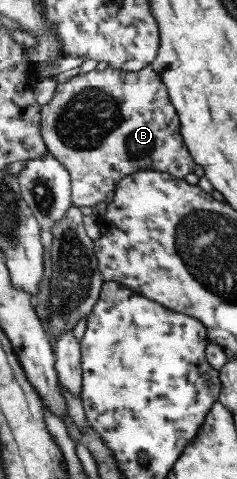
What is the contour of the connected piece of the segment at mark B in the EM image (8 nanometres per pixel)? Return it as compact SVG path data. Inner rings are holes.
M146 65L144 68L134 72L118 71L107 66L102 71L96 71L94 69L93 71L86 73L78 73L66 80L66 82L57 83L52 98L40 107L39 115L39 129L41 139L45 144L45 150L47 150L47 152L49 152L58 162L60 162L60 164L62 164L62 166L66 168L68 177L70 177L71 206L74 206L76 209L82 207L90 208L98 202L104 202L106 204L112 202L116 184L122 178L138 171L167 172L168 175L176 179L183 179L186 174L190 174L194 170L195 162L189 155L187 148L184 146L182 137L180 136L180 124L174 107L171 105L170 99L168 98L166 87L160 80L158 73L155 73L154 70L151 69L151 65Z

